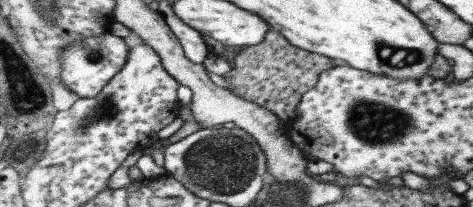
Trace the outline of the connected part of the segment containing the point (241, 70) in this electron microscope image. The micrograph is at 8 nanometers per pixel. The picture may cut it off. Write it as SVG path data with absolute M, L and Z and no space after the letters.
M269 29L261 42L238 52L233 58L233 68L222 79L234 95L270 110L285 124L296 116L301 95L311 90L319 74L331 66L334 66L331 59L291 46L278 32Z

